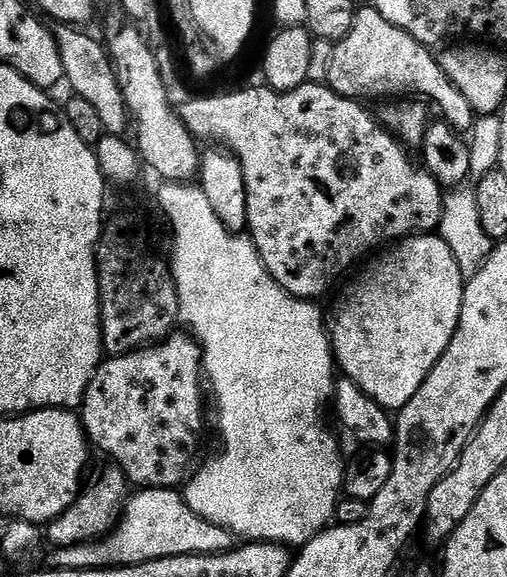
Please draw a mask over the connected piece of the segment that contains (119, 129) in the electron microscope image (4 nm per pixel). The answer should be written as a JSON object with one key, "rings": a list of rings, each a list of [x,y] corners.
{"rings":[[[56,24],[51,27],[52,35],[56,38],[58,46],[58,56],[62,56],[62,68],[64,69],[64,82],[66,86],[72,89],[71,93],[77,98],[88,101],[91,106],[98,112],[98,117],[102,119],[102,128],[105,135],[120,136],[125,132],[124,129],[129,129],[130,115],[128,106],[124,103],[122,96],[122,88],[116,79],[116,73],[112,67],[112,61],[108,59],[108,52],[103,41],[100,42],[92,34],[87,34],[87,29],[77,28],[72,24]]]}

